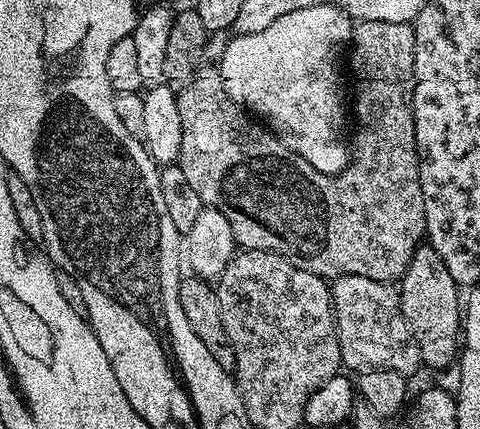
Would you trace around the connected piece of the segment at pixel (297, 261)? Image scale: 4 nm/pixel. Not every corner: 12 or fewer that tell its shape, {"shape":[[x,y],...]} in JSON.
{"shape":[[357,21],[342,173],[197,70],[178,165],[237,247],[404,277],[426,238],[415,25]]}

